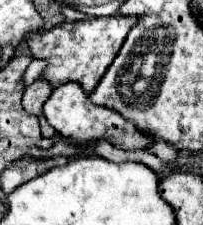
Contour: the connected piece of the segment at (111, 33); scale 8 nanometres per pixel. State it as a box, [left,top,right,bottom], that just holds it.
[27,17,135,93]

